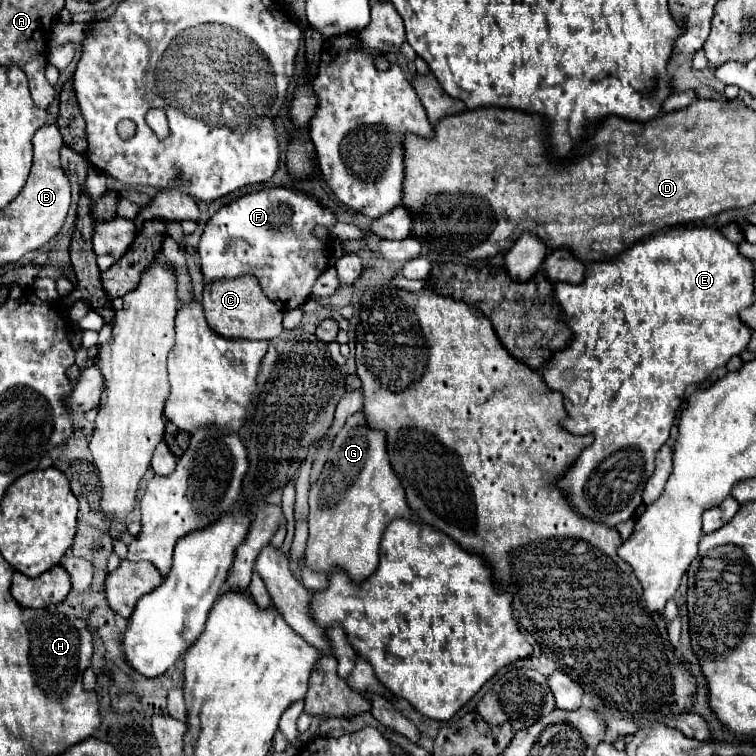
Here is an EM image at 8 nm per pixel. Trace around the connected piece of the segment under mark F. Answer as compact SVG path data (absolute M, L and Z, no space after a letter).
M284 187L262 189L234 199L210 217L204 227L198 245L204 281L254 275L264 295L276 303L280 311L296 309L310 297L314 281L328 267L330 259L330 241L316 239L312 229L316 225L332 227L334 223L336 215L330 209L304 193Z

